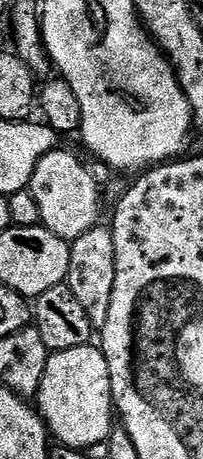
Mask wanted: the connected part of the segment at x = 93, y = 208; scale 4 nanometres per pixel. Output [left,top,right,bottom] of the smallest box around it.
[27,150,101,241]

